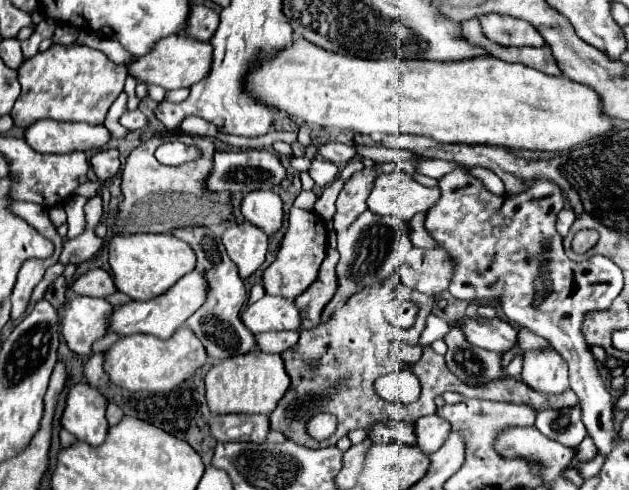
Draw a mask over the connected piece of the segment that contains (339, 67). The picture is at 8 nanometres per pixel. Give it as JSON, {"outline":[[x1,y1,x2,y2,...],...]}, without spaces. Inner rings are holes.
{"outline":[[295,39,293,45,289,45,285,51,281,51,279,55,275,55,269,63,255,67,255,71,249,73,247,83,245,83,247,91,261,99,263,103,269,103,281,111,287,111,289,117,293,117,295,121,305,121,309,125,319,125,319,127,335,127,335,129,351,129,357,133,367,133,367,135,393,135,393,133,413,133,413,135,425,135,431,137,435,141,441,143,469,143,469,145,497,145,497,147,507,147,507,149,527,149,527,151,543,151,543,153,561,153,567,151,579,143,585,143,593,137,605,135,609,131,613,131,613,119,609,115,603,113,603,105,601,105,601,97,597,95,597,91,593,91,587,85,575,83,571,79,567,79,565,75,545,75,537,69,525,67,521,63,507,63,507,61,499,61,495,57,477,57,477,59,465,59,465,61,449,61,449,63,439,63,439,61,415,61,415,59,383,59,383,61,369,61,369,59,359,59,359,57,343,57,331,51,325,51,305,39]]}

